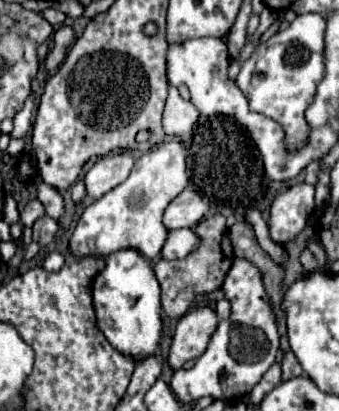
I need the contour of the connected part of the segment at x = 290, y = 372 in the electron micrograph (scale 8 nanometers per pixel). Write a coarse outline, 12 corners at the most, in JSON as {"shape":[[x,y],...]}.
{"shape":[[292,351],[281,361],[281,381],[303,374]]}

